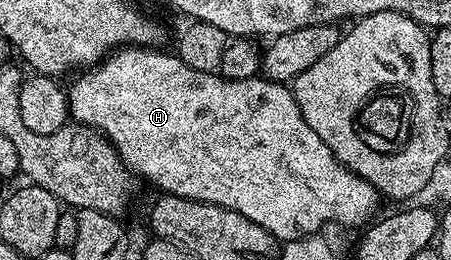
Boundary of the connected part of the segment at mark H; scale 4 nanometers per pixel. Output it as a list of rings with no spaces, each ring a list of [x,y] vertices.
[[[141,46],[120,48],[108,54],[98,66],[90,67],[76,78],[79,79],[69,86],[67,95],[70,117],[78,125],[91,126],[94,130],[101,131],[111,141],[113,148],[119,153],[121,160],[127,165],[132,175],[139,177],[140,174],[145,181],[160,186],[158,189],[164,194],[181,196],[194,202],[213,204],[237,212],[245,216],[245,220],[253,220],[253,224],[261,224],[261,228],[265,228],[265,232],[269,232],[280,243],[296,242],[299,238],[318,235],[322,231],[319,229],[326,222],[336,222],[339,226],[360,225],[359,227],[362,227],[372,217],[370,214],[374,212],[375,205],[381,202],[381,195],[373,188],[373,184],[369,184],[364,178],[357,176],[349,168],[345,168],[337,160],[337,156],[329,152],[325,140],[321,140],[321,136],[317,136],[317,132],[313,132],[313,128],[305,124],[305,116],[301,116],[301,108],[297,104],[290,85],[271,82],[262,76],[245,80],[229,80],[218,72],[201,72],[197,68],[189,68],[174,53],[162,54],[159,48]]]

